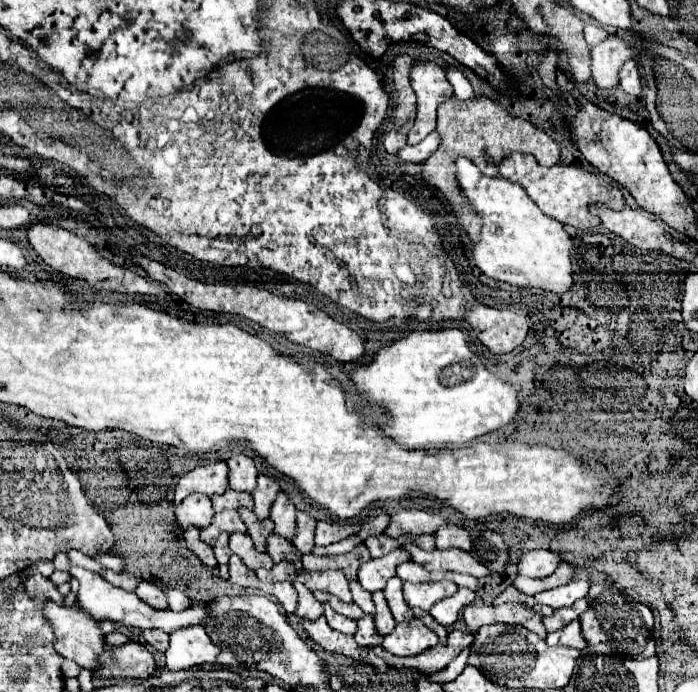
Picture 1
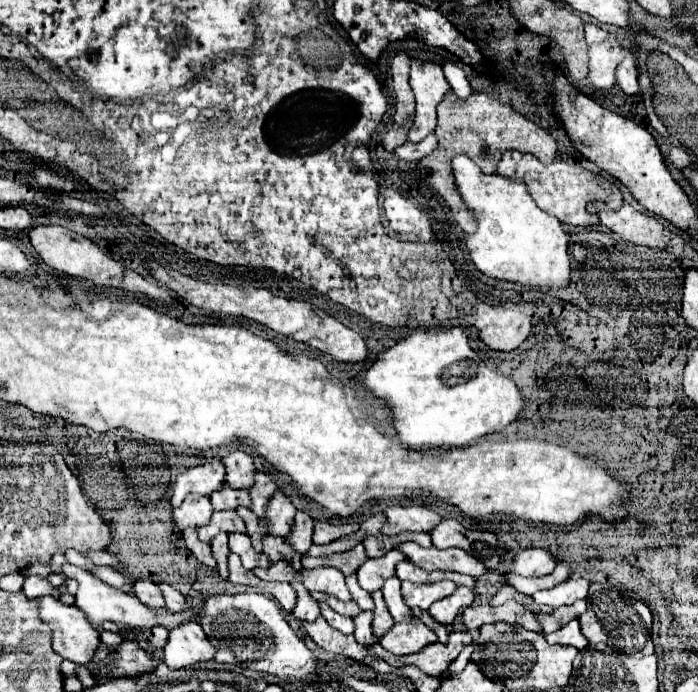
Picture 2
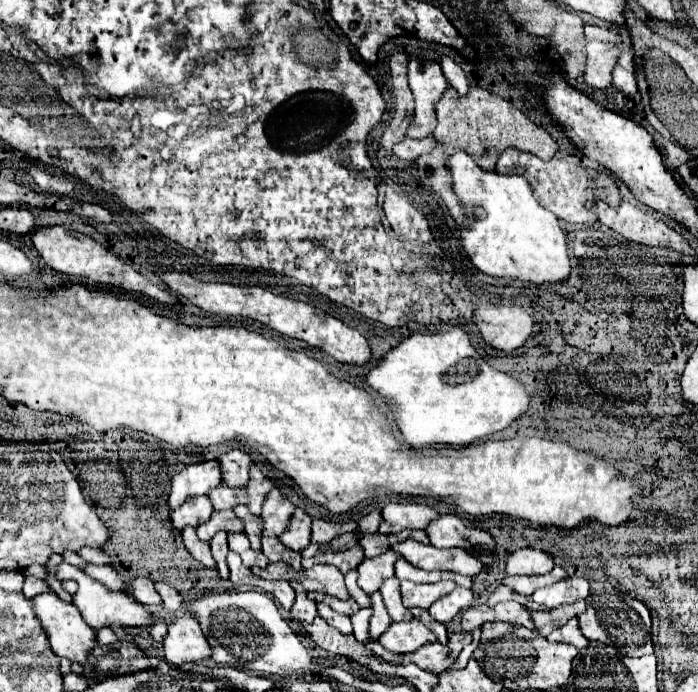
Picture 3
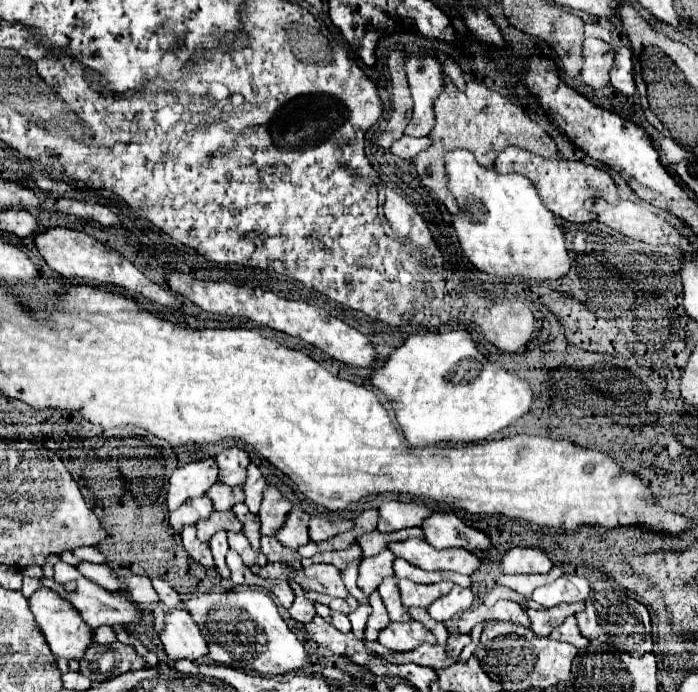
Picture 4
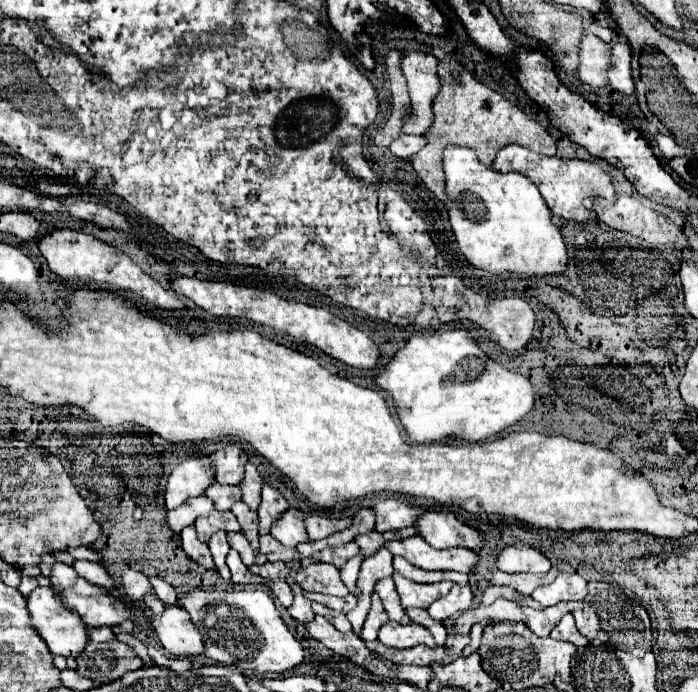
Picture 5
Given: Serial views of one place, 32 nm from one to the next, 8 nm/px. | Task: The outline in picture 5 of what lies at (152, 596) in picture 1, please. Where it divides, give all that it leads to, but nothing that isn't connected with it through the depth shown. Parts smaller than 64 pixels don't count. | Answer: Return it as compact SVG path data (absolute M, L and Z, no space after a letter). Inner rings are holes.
M126 570L122 574L122 580L124 580L124 592L132 602L144 602L148 594L154 596L150 580L144 574L140 574L136 570Z

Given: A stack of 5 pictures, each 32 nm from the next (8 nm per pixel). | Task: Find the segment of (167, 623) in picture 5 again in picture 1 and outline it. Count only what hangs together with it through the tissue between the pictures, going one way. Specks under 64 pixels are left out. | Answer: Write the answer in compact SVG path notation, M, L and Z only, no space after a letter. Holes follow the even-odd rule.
M204 626L182 628L170 634L170 646L166 650L168 670L188 670L200 664L214 664L220 648L208 640Z

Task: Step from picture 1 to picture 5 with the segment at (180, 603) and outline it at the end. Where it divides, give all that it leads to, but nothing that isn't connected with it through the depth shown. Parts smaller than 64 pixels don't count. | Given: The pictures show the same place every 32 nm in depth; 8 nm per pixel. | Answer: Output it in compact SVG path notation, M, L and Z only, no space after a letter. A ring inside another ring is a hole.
M152 578L150 582L152 582L152 588L156 590L158 598L164 602L164 606L178 606L178 594L168 582L164 582L160 578Z

